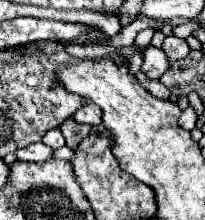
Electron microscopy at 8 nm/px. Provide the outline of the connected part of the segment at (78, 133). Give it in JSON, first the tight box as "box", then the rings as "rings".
{"box":[60,118,92,150],"rings":[[[70,118],[70,120],[62,122],[60,132],[62,132],[64,140],[66,140],[66,146],[74,150],[74,148],[82,142],[82,138],[90,132],[90,128],[92,128],[92,126],[88,124],[78,124],[78,122],[74,122],[74,120]]]}

